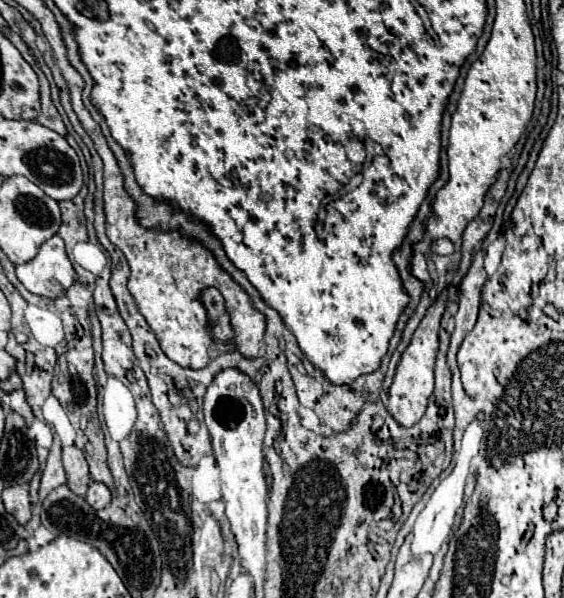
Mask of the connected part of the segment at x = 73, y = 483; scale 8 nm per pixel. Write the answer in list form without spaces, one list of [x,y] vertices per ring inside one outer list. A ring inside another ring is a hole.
[[[63,447],[63,467],[67,473],[67,487],[75,495],[85,497],[91,477],[89,477],[89,467],[85,463],[83,451],[77,447]]]

